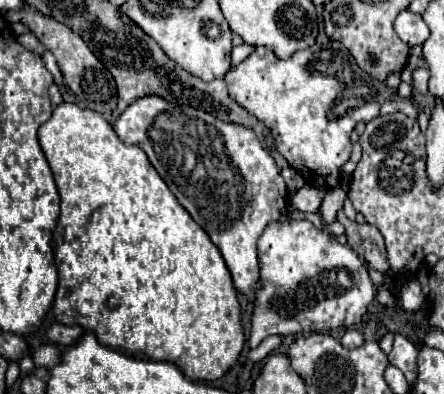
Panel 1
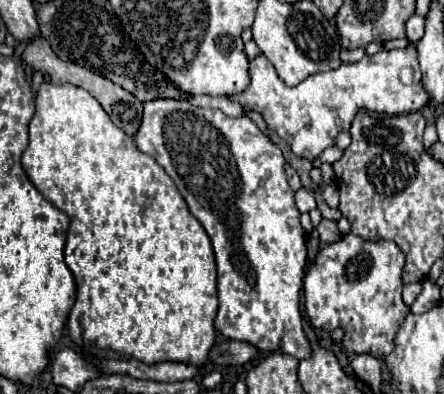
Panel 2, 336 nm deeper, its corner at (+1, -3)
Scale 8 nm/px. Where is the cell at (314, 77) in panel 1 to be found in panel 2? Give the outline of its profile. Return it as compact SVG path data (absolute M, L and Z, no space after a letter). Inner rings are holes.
M410 45L402 51L382 51L376 55L366 55L362 61L356 63L342 63L340 67L332 71L320 71L314 75L308 75L302 83L296 87L288 87L280 81L280 77L274 71L274 65L260 53L256 59L250 61L250 85L240 95L230 95L228 99L240 103L244 111L256 111L264 117L268 129L272 129L278 137L282 137L290 147L292 153L314 161L320 157L320 153L326 147L336 145L336 137L342 131L348 131L352 125L352 119L358 111L374 111L374 113L386 113L386 115L402 115L418 111L428 103L428 95L422 89L422 75L416 59L416 47Z

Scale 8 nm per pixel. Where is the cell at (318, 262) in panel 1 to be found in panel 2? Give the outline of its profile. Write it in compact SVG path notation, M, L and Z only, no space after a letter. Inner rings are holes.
M344 235L340 241L324 245L304 275L304 307L310 323L322 331L344 329L344 347L350 353L388 355L394 349L394 335L410 309L402 301L402 273L404 255L390 241L364 241L358 235Z

